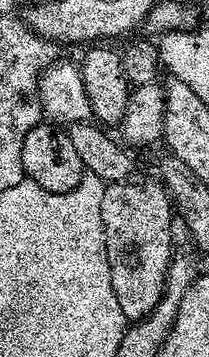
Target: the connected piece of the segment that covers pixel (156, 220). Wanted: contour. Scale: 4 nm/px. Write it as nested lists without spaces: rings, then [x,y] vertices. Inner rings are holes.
[[[152,180],[145,184],[108,182],[102,194],[102,226],[106,258],[110,262],[110,282],[118,297],[118,306],[122,306],[122,314],[129,322],[146,318],[154,306],[158,306],[174,255],[173,201],[164,185]]]

